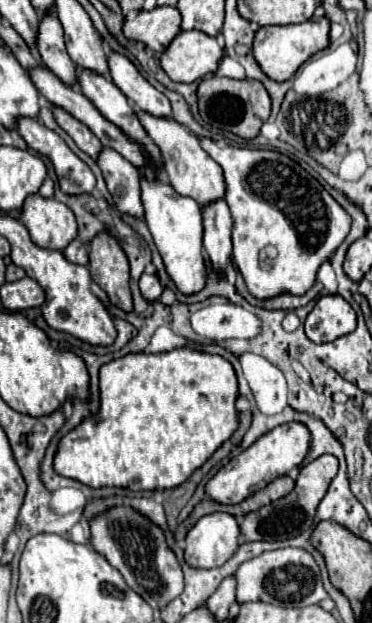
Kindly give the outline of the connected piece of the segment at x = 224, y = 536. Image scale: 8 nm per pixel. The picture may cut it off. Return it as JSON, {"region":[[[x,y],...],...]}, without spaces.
{"region":[[[233,515],[201,517],[185,537],[185,563],[197,569],[221,567],[239,549],[239,523]]]}

